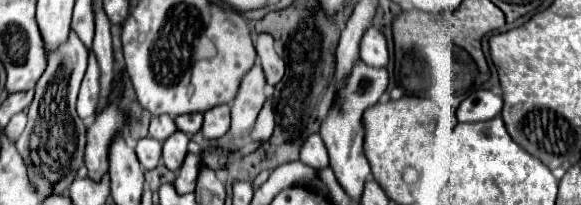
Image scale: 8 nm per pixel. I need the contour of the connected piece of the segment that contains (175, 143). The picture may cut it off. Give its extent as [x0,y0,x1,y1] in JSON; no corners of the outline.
[163,132,189,172]

